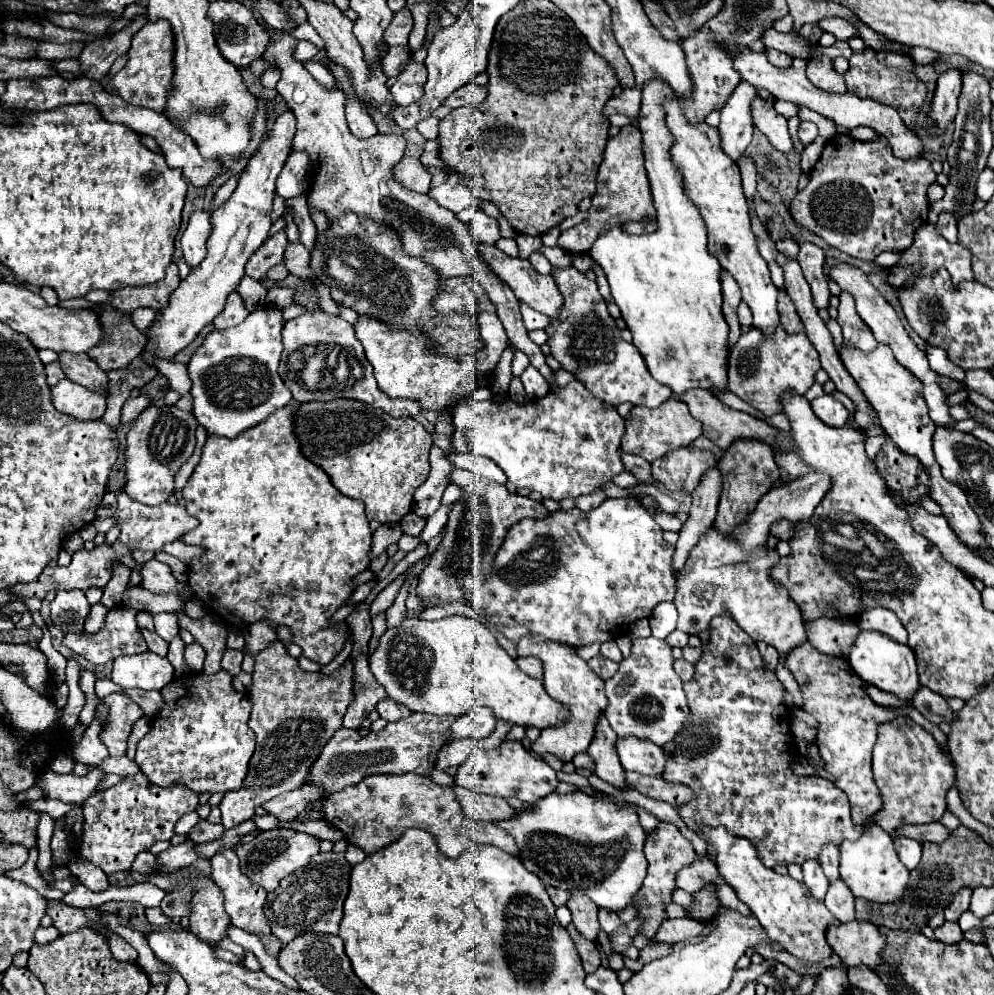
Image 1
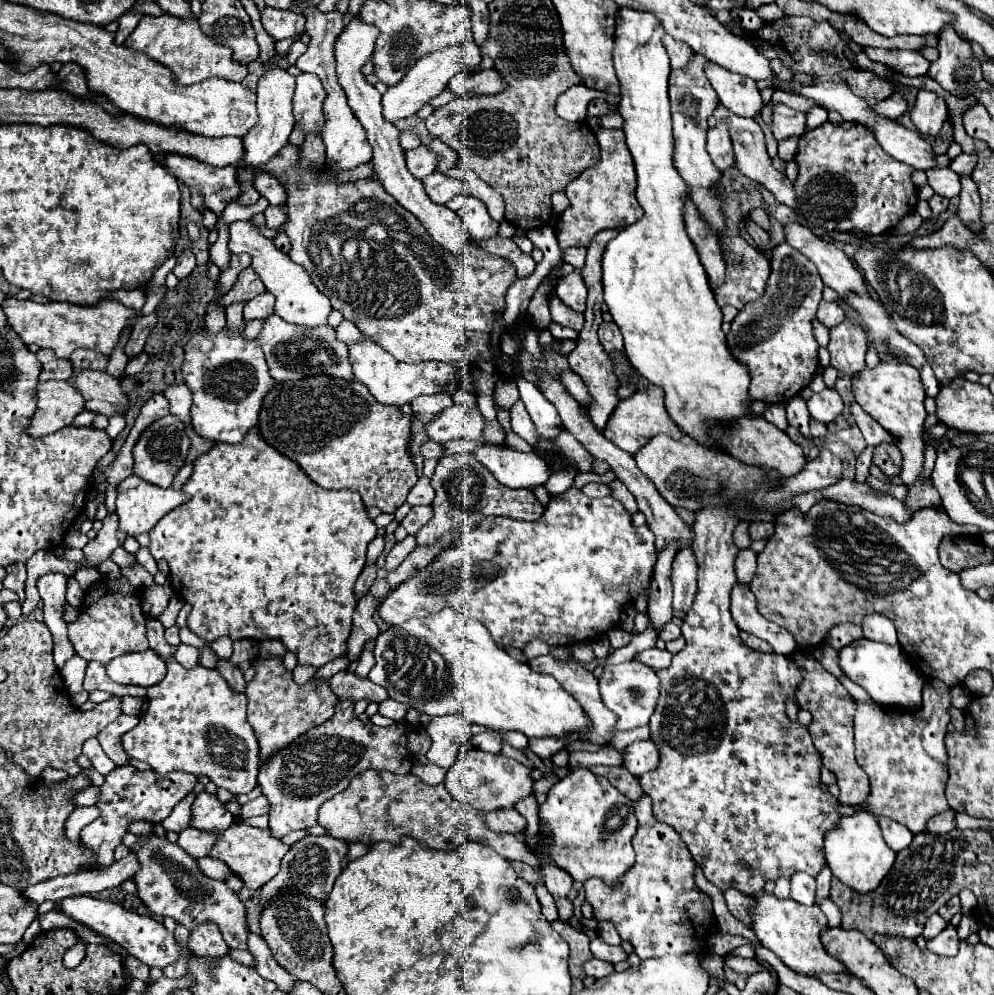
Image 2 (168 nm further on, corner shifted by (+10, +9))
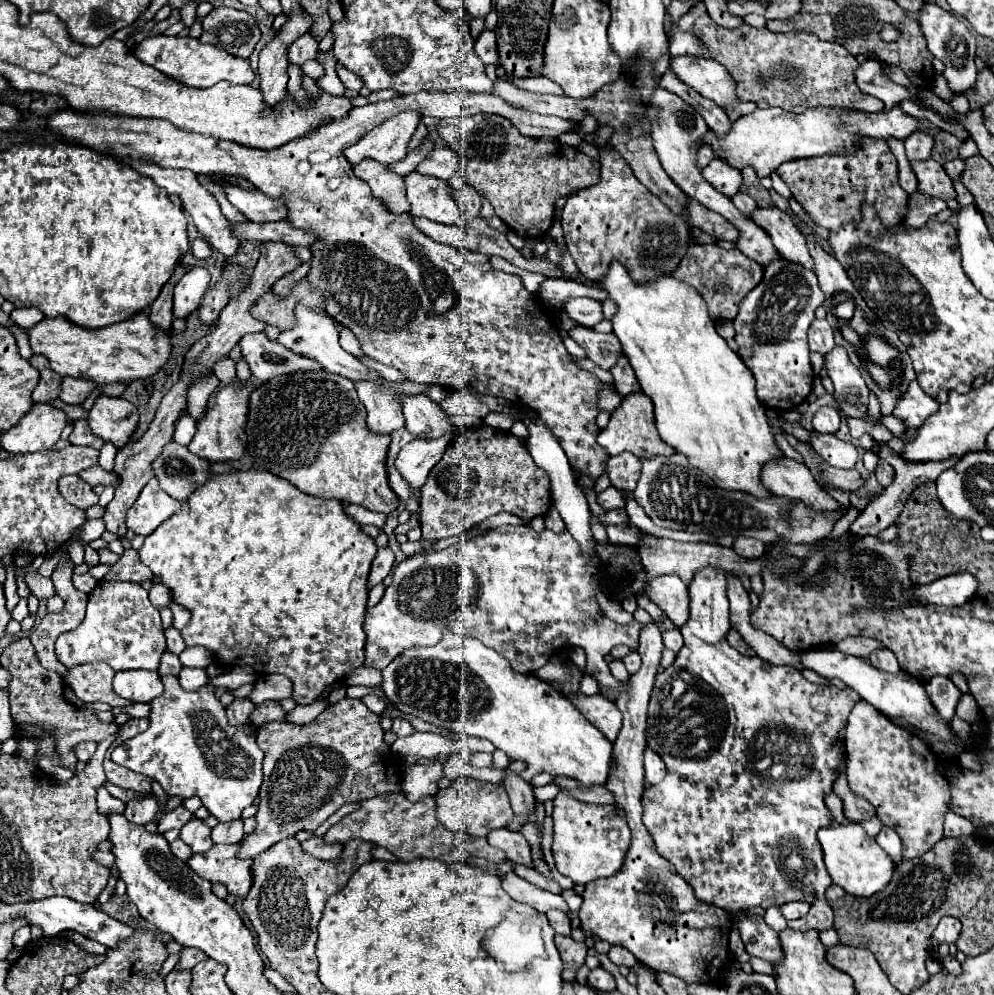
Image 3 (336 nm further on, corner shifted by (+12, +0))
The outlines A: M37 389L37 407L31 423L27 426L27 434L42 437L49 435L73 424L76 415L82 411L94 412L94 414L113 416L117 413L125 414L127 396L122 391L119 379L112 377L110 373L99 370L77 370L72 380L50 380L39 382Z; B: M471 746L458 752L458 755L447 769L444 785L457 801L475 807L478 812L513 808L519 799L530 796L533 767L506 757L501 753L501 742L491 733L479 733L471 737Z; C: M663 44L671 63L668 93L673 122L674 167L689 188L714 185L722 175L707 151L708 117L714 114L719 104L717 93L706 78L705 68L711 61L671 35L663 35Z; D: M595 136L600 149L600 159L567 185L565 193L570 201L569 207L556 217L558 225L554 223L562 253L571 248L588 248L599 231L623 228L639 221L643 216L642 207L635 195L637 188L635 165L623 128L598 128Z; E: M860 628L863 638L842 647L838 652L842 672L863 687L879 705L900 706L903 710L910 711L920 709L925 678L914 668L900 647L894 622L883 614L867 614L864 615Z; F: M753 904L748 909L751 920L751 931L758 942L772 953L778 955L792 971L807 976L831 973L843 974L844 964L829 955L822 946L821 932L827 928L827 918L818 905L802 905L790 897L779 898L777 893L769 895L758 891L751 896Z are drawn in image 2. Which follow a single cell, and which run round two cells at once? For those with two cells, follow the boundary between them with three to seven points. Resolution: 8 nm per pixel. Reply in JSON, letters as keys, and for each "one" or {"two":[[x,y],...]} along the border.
{"A":{"two":[[72,380],[73,386],[84,400],[85,409]]},"B":{"two":[[471,746],[486,750],[500,752]]},"C":{"two":[[693,52],[684,67],[671,70]]},"D":"one","E":{"two":[[863,638],[870,638],[888,644],[898,644]]},"F":"one"}

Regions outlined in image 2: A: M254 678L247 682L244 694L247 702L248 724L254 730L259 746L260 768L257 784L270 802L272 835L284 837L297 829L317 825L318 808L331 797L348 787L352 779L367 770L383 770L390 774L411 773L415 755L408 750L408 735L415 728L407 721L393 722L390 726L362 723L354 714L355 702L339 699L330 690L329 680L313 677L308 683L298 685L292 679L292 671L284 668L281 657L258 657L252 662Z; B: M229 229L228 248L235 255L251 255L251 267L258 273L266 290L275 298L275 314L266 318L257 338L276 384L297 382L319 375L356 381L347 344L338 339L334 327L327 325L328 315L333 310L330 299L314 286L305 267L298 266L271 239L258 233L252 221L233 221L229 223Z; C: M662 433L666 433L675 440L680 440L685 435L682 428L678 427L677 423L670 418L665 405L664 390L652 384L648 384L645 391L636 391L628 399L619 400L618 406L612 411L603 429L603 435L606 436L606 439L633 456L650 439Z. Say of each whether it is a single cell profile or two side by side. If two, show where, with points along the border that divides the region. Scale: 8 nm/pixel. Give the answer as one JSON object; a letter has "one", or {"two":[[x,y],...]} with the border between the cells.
{"A":{"two":[[339,699],[333,714],[329,718],[298,736],[260,765]]},"B":{"two":[[274,314],[299,325],[326,324]]},"C":"one"}

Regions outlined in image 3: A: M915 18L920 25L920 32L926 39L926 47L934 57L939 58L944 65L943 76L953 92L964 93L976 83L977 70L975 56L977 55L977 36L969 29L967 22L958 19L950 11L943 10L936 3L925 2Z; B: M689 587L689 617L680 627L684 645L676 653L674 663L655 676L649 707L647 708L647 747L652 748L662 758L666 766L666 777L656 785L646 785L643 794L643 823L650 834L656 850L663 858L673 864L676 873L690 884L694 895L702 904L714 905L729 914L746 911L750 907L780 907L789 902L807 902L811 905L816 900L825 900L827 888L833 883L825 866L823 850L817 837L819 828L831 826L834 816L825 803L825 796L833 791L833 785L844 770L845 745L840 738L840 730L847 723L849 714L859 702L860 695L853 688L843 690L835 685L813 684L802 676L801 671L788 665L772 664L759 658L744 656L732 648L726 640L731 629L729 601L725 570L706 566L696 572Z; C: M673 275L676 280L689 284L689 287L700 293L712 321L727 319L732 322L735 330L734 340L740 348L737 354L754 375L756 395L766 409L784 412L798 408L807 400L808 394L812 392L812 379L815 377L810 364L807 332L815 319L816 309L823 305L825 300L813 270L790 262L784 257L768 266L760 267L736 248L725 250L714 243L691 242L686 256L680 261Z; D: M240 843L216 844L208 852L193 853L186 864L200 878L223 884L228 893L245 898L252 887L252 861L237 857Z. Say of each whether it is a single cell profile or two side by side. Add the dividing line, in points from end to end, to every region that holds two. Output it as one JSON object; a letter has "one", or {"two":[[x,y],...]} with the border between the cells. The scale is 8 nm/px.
{"A":"one","B":"one","C":{"two":[[763,267],[761,279],[737,304],[737,311],[732,320]]},"D":"one"}

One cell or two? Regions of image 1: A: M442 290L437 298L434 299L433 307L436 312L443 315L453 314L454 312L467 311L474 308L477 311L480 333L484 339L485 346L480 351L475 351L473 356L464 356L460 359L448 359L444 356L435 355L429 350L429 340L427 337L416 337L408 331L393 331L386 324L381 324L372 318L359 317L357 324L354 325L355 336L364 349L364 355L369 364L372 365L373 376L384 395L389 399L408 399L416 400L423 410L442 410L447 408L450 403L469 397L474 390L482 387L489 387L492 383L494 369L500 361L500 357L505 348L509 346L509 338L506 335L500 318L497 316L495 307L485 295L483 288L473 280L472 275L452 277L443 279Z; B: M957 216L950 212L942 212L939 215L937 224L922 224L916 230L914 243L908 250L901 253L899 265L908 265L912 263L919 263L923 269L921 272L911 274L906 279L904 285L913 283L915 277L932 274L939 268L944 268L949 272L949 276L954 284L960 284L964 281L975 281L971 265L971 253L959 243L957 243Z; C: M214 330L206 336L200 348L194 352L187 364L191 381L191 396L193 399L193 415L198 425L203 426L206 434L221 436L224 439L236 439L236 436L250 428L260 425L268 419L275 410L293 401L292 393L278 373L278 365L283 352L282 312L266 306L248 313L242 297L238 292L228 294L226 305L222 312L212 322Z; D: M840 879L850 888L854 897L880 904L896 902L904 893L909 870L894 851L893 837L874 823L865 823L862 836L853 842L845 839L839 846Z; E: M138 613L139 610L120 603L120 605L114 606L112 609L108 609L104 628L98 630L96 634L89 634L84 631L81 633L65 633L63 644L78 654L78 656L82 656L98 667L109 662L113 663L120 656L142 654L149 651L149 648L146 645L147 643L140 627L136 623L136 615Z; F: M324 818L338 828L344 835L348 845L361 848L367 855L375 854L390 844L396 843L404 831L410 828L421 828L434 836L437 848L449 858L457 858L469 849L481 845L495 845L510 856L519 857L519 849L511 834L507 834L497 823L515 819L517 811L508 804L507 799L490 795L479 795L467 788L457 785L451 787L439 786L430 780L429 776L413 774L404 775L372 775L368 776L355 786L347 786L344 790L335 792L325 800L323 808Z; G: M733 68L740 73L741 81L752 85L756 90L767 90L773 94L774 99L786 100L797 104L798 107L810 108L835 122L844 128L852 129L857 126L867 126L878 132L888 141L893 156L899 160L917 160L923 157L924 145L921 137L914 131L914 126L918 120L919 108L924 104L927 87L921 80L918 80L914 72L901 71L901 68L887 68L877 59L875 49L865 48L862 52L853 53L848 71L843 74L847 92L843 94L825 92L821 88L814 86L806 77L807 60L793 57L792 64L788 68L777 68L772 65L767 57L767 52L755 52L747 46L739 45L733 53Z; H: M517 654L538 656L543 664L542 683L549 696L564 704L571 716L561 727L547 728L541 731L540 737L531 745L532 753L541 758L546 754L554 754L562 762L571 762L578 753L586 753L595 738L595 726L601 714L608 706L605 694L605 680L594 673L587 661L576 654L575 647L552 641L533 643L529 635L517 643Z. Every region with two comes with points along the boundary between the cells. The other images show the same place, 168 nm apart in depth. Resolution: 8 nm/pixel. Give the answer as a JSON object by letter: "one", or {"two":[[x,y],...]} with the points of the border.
{"A":"one","B":{"two":[[935,225],[934,229],[939,235],[942,235],[949,242],[956,243]]},"C":{"two":[[248,313],[236,325],[214,329]]},"D":"one","E":"one","F":{"two":[[451,787],[450,789],[455,794],[458,803],[469,819],[496,823]]},"G":{"two":[[847,92],[876,99],[890,106],[903,123],[913,129]]},"H":"one"}

